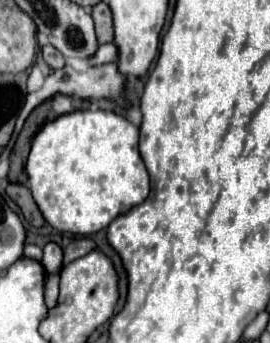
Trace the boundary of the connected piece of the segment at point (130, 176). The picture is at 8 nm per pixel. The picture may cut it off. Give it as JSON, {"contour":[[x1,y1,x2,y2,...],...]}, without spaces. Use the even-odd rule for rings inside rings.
{"contour":[[75,110,47,122,33,138,25,170,33,200,47,224,59,232,95,234,149,196,149,174,139,154,139,128,111,110]]}

